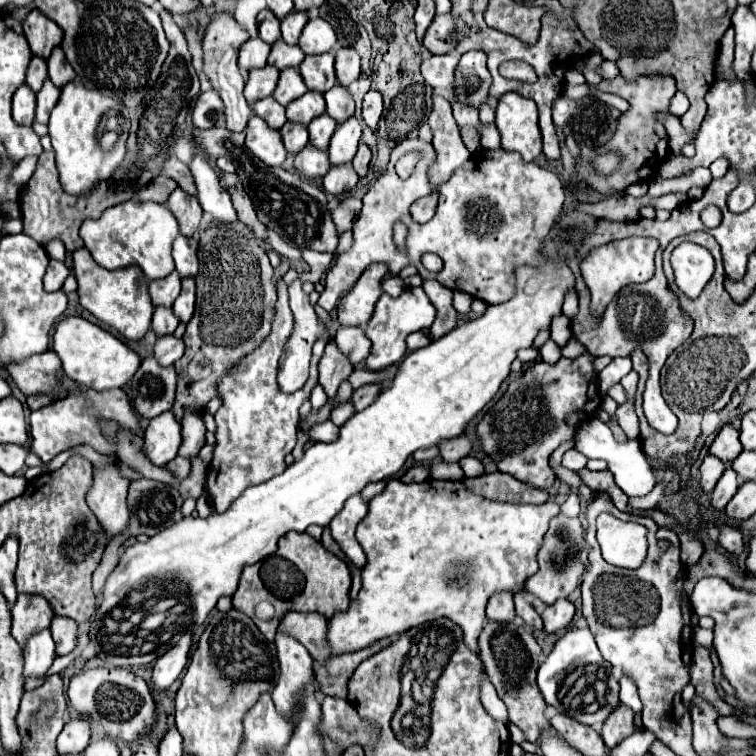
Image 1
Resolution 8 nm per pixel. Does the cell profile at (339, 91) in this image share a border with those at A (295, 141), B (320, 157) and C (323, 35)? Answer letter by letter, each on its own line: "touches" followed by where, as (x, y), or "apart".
A: apart
B: apart
C: apart

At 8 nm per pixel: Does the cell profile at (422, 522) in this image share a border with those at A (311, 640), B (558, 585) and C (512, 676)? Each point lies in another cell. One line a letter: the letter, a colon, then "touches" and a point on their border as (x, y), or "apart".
A: touches (326, 638)
B: touches (539, 550)
C: touches (478, 637)

